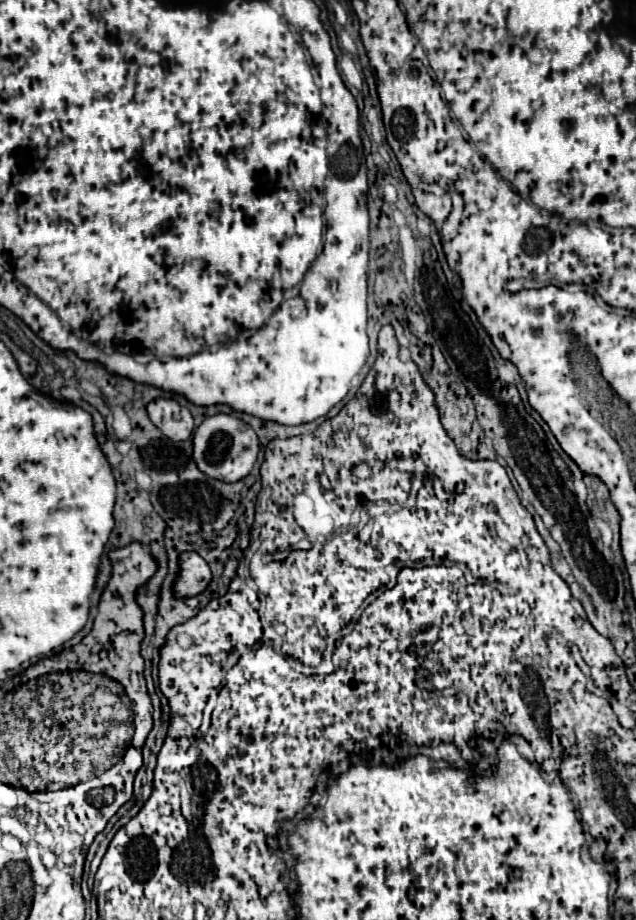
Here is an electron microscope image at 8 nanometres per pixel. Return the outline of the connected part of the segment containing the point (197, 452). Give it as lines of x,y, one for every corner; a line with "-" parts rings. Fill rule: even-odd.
214,414
208,416
194,432
194,460
198,468
216,480
236,482
252,470
258,456
258,436
256,432
236,416

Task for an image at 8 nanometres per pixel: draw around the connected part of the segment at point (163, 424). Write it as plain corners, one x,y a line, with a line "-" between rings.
156,398
148,404
150,420
170,440
188,440
194,430
192,414
186,406
180,406
172,398

